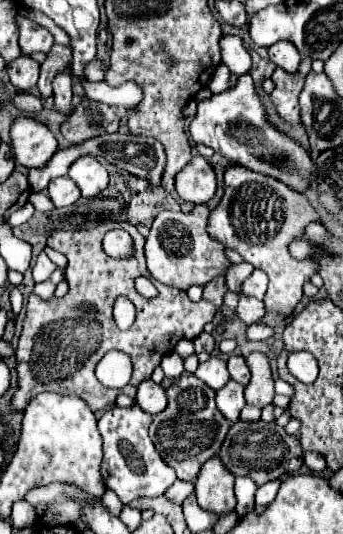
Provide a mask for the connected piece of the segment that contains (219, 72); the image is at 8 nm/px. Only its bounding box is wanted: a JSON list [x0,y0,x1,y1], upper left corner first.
[208,63,230,94]

